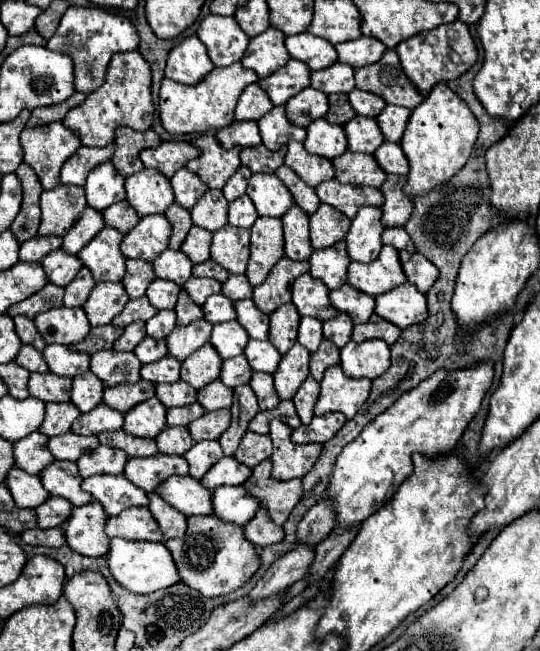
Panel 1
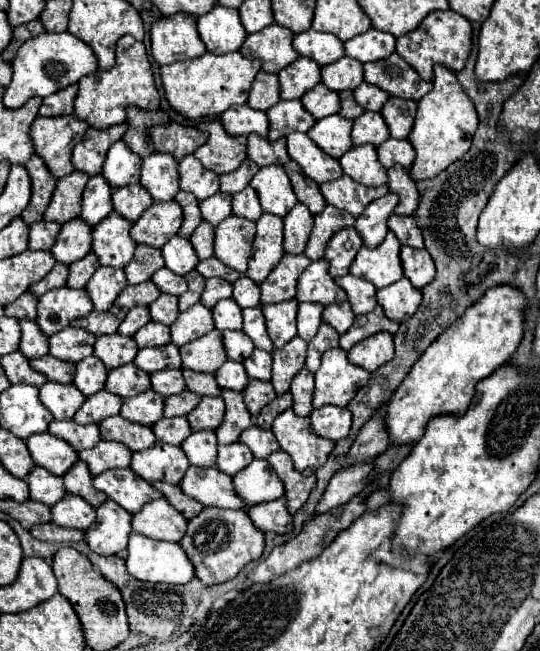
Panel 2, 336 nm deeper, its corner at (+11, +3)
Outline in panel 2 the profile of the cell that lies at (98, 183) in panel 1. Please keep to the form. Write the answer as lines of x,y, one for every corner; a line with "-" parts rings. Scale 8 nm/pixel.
120,140
110,146
100,174
112,188
136,184
140,178
140,158
136,158
134,152
128,152
128,146

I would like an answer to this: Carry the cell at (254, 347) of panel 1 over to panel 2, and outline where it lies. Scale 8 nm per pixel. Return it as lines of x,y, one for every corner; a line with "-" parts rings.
254,348
252,356
244,360
244,368
248,372
250,378
258,378
258,380
270,380
270,372
272,372
272,354
260,348

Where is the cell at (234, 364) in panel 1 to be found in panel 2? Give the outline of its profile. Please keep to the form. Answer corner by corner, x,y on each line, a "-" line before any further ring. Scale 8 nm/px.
226,360
214,376
216,376
216,382
220,388
244,390
248,384
248,374
246,374
242,362
236,362
236,360

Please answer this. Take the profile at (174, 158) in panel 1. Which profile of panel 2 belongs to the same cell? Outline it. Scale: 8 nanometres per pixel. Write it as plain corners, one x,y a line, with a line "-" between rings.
174,122
168,126
152,126
150,138
156,152
166,152
176,162
180,162
186,154
192,154
196,148
204,144
206,134
198,132
196,128

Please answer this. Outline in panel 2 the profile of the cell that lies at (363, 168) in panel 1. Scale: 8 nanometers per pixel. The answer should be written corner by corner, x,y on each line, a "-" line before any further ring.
370,144
352,146
340,158
340,166
342,166
344,174
348,174
352,180
356,180
364,186
382,186
388,182
386,168
378,162
376,148

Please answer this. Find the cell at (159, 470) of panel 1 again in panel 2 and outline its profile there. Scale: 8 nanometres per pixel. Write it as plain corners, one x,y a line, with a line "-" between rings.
156,442
148,450
134,452
130,462
130,468
150,484
158,480
178,484
188,466
190,462
180,446
168,446
162,442

